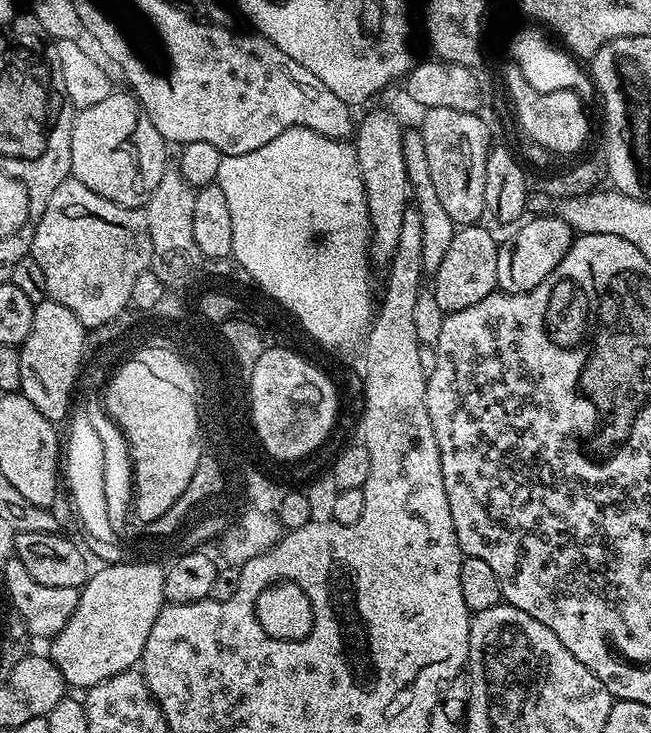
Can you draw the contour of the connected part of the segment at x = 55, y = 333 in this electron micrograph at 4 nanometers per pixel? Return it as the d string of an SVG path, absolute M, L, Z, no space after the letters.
M46 299L39 301L34 307L34 322L30 326L30 334L19 345L22 358L22 382L20 391L47 420L59 422L69 419L69 411L74 401L74 394L68 391L72 376L80 379L82 365L85 363L84 350L86 329L74 314L74 310L66 310L62 302Z

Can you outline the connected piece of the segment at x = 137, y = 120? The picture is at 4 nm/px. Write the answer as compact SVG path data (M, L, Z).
M113 90L109 96L95 106L79 109L72 121L72 141L70 142L70 158L72 159L71 175L78 182L85 184L94 194L106 198L123 208L143 209L148 203L150 194L154 194L154 186L158 186L165 168L169 167L166 141L158 130L154 130L154 122L150 122L144 113L144 107L135 95L127 91Z

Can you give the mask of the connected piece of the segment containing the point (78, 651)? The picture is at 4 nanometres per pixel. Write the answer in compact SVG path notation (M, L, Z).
M112 564L109 568L100 568L91 573L88 578L88 583L80 589L80 601L74 610L74 614L66 622L66 626L57 636L51 637L50 644L52 644L52 652L50 651L50 659L58 666L58 670L62 670L64 675L65 685L72 684L79 690L87 690L94 687L98 682L102 682L106 678L110 678L119 672L127 672L135 669L140 663L140 656L144 652L146 646L146 638L150 638L150 626L154 626L154 622L158 618L158 614L165 606L164 598L164 573L163 567L159 568L156 564Z

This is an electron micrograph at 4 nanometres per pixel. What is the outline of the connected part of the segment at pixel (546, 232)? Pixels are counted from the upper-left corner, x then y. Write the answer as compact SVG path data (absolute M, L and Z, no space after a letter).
M555 214L532 216L525 219L516 230L516 245L513 248L506 242L500 244L498 288L501 293L534 290L543 279L551 274L554 266L562 262L564 255L571 250L574 239L574 229L571 225Z

